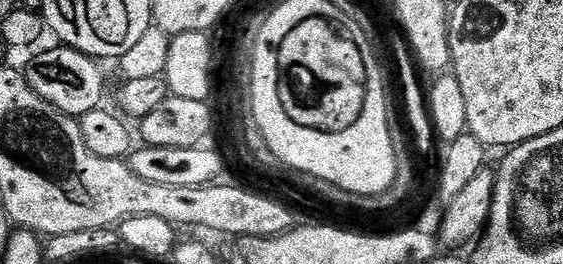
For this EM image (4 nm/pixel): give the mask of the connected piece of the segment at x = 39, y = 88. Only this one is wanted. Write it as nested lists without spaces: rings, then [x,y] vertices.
[[[58,48],[47,49],[44,53],[36,52],[36,57],[25,68],[25,76],[29,87],[33,87],[33,91],[37,91],[37,95],[41,95],[47,105],[57,107],[65,115],[78,119],[104,104],[100,62],[76,49]]]

